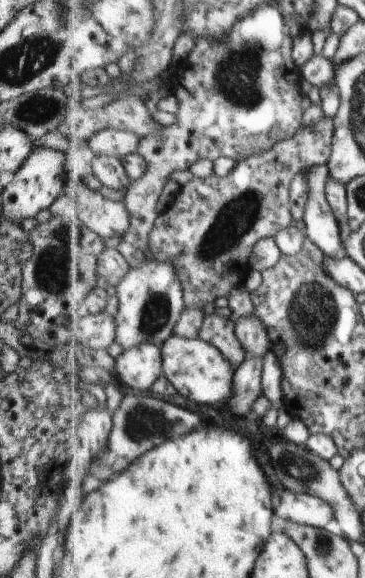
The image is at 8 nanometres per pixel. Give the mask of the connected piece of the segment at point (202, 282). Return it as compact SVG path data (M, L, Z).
M324 116L320 122L313 126L302 126L302 130L292 139L282 140L281 142L278 142L273 149L266 150L265 152L249 157L247 160L240 161L239 166L228 177L220 177L215 174L208 178L195 177L189 184L183 186L181 192L178 194L178 200L175 200L174 204L158 218L154 231L151 233L149 244L157 259L170 262L171 265L178 270L185 287L187 307L197 307L204 311L204 306L206 306L206 304L210 304L210 302L214 303L218 298L229 298L233 291L245 283L246 275L251 272L250 265L252 264L254 248L257 243L267 237L275 238L283 229L289 228L291 226L290 224L292 224L292 220L294 220L290 192L296 187L297 176L308 170L308 168L329 165L330 160L333 157L336 130L337 125L335 124L335 118L327 118Z

